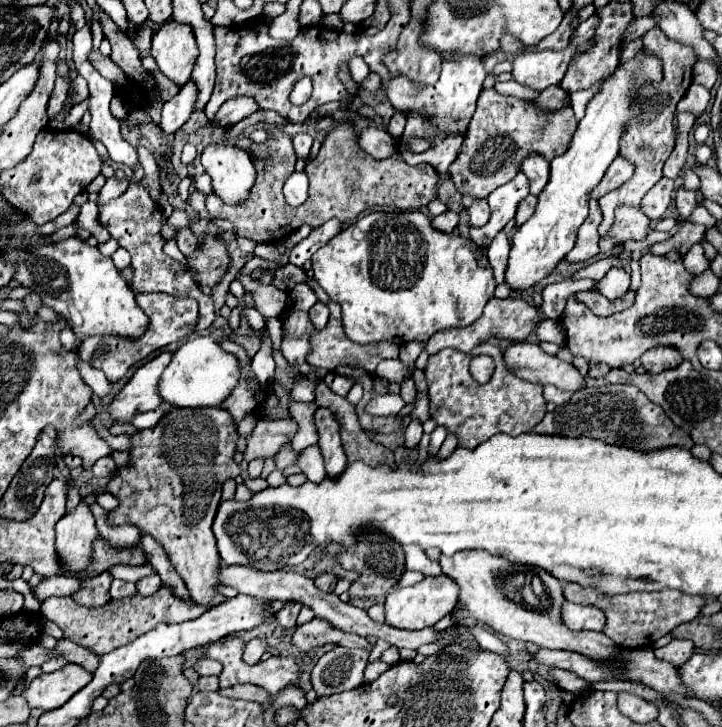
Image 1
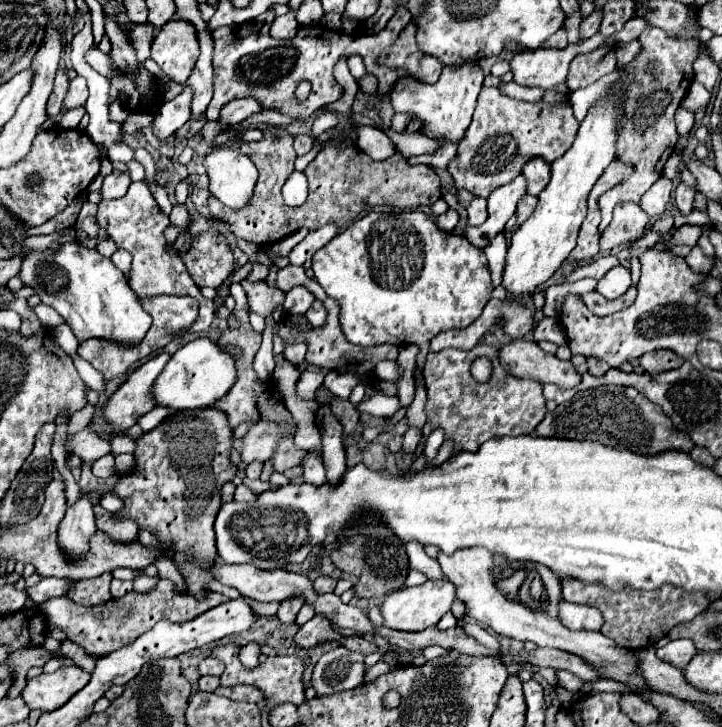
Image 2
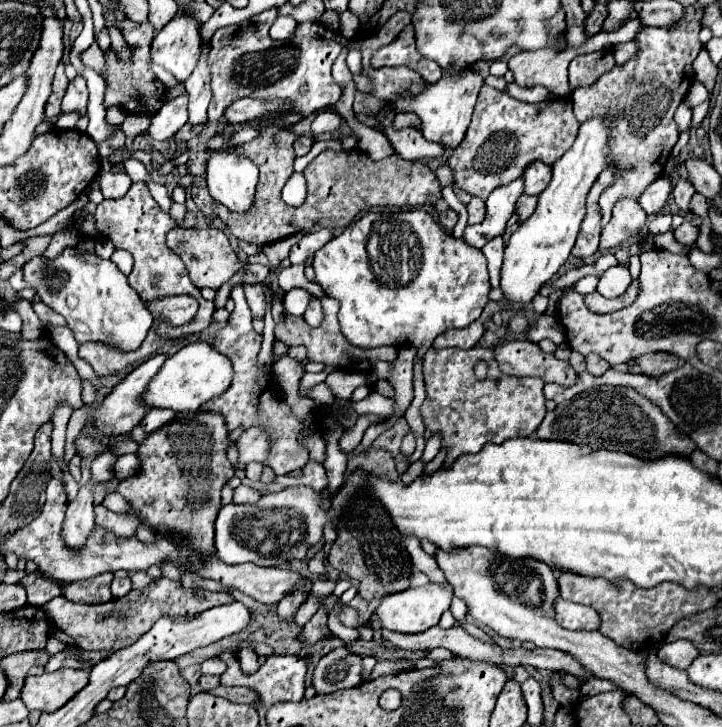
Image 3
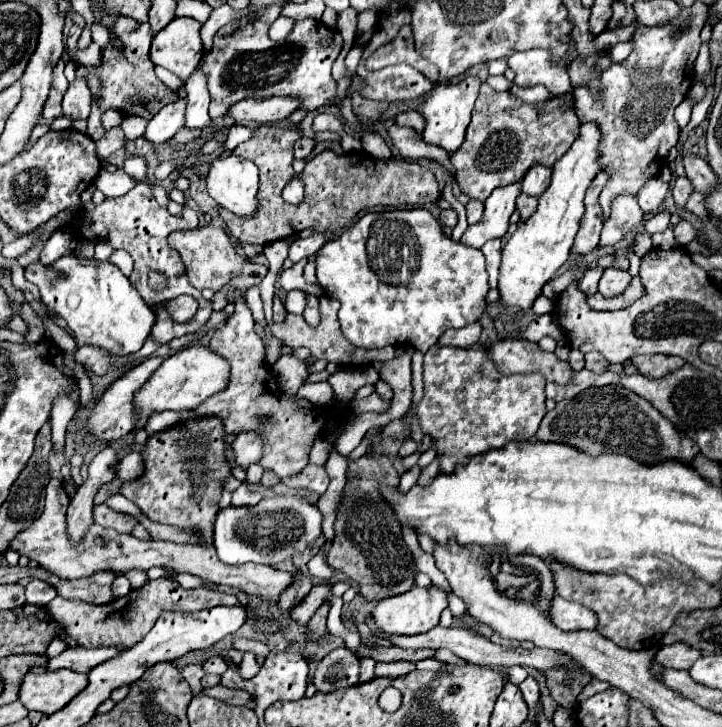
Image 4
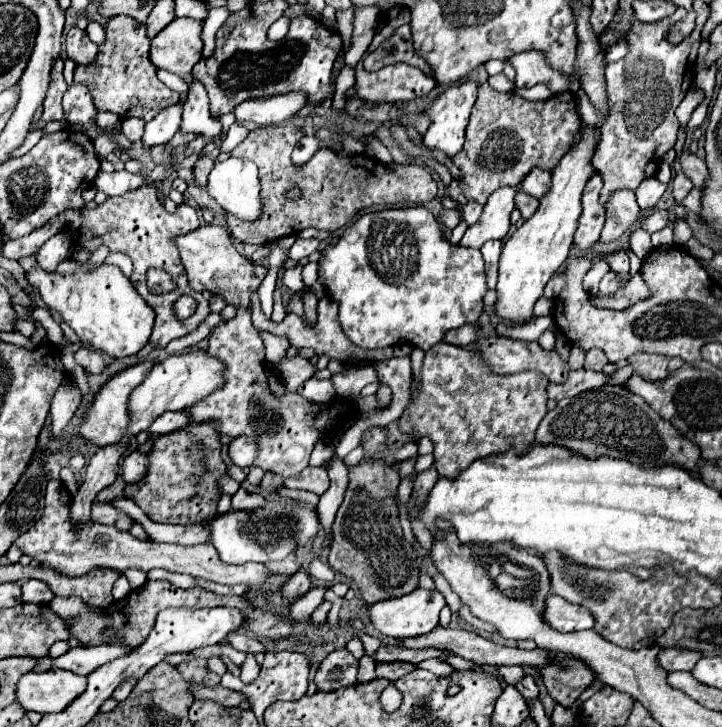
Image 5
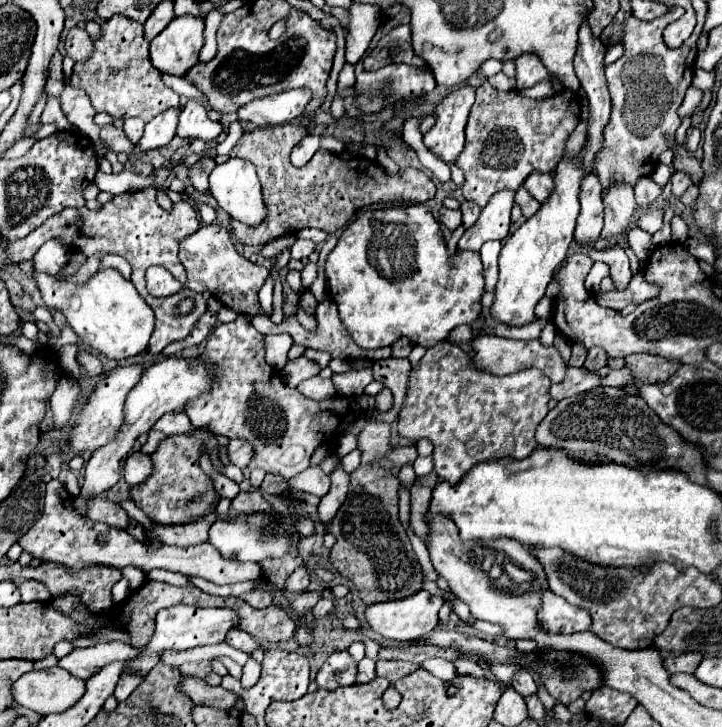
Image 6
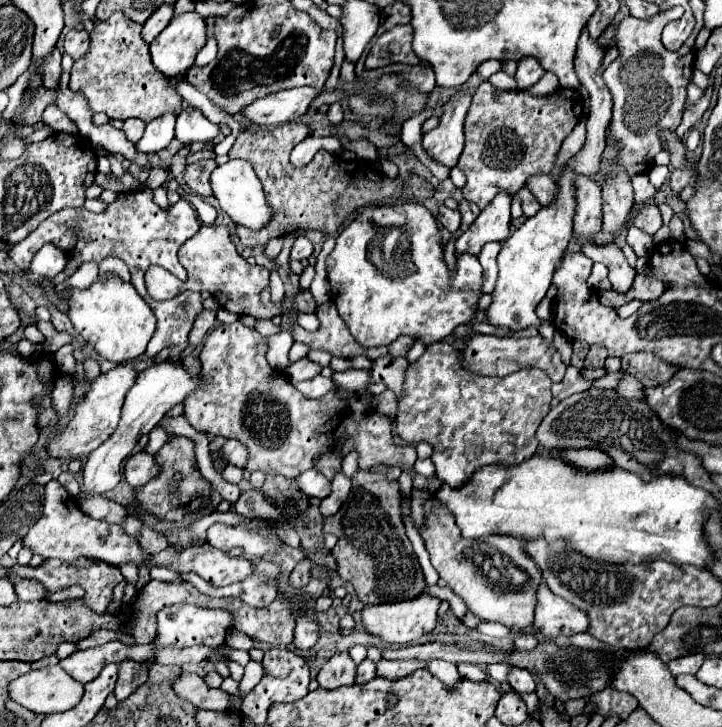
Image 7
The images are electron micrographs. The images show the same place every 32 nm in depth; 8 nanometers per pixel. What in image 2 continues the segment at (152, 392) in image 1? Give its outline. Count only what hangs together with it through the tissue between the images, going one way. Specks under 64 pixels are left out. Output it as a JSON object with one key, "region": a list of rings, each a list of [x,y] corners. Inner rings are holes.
{"region":[[[162,352],[142,364],[138,370],[128,376],[128,380],[112,394],[108,404],[104,406],[104,416],[112,424],[112,428],[130,428],[138,416],[156,408],[156,400],[152,396],[152,384],[156,376],[160,376],[164,364],[168,364],[170,354]]]}

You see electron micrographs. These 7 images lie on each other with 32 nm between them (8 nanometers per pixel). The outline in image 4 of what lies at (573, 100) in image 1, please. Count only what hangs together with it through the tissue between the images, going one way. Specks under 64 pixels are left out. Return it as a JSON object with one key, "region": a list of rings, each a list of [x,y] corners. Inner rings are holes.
{"region":[[[688,10],[688,22],[672,22],[664,26],[638,24],[634,32],[634,50],[622,64],[612,64],[600,76],[600,96],[588,92],[586,86],[576,88],[574,108],[580,122],[598,122],[604,130],[602,142],[602,168],[610,172],[610,182],[600,194],[600,206],[604,222],[612,206],[612,198],[620,194],[638,196],[640,188],[660,176],[660,168],[666,164],[668,152],[678,142],[678,124],[674,120],[676,106],[686,98],[694,84],[694,60],[700,50],[700,30],[706,20],[706,10]],[[688,24],[680,38],[664,38],[676,26]]]}

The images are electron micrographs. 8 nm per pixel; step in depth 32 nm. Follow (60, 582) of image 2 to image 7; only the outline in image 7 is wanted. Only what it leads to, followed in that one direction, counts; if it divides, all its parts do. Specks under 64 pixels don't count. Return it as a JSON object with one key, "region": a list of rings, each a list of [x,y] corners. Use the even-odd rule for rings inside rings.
{"region":[[[18,580],[18,582],[14,582],[14,588],[16,588],[16,594],[24,602],[44,600],[48,596],[48,590],[38,580]]]}

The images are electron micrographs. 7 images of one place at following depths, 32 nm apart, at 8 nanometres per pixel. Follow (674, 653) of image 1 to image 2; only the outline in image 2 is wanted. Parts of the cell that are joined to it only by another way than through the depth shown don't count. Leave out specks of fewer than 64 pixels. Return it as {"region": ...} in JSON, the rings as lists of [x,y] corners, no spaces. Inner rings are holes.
{"region":[[[672,640],[664,648],[658,648],[656,654],[660,660],[670,662],[676,668],[684,668],[696,654],[696,648],[692,640]]]}

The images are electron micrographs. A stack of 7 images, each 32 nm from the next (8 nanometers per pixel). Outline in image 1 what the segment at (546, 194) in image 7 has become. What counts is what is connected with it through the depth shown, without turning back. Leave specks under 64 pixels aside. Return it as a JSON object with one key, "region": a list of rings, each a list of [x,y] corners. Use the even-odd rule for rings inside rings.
{"region":[[[530,152],[522,162],[522,172],[530,180],[530,194],[538,196],[542,192],[542,188],[546,186],[546,182],[548,182],[550,162],[544,160],[544,156],[540,156],[538,152]]]}

